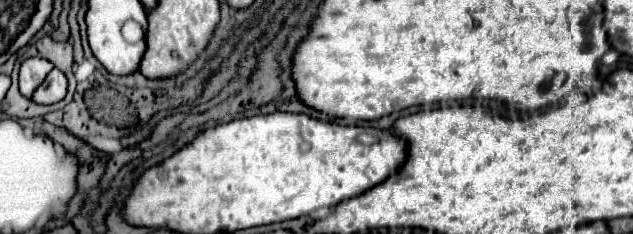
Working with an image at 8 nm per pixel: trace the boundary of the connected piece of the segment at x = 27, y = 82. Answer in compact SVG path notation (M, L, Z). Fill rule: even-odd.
M28 58L20 66L20 92L26 98L32 98L34 90L42 84L42 80L50 74L54 64L42 58Z

